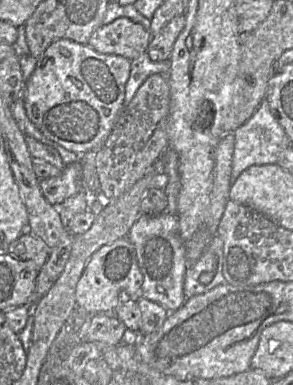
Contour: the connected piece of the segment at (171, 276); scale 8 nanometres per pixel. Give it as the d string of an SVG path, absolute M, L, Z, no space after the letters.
M164 212L149 216L142 213L131 227L127 238L135 248L138 265L143 274L140 296L159 303L169 312L180 308L186 301L183 283L187 259L185 245L179 236L177 215Z

